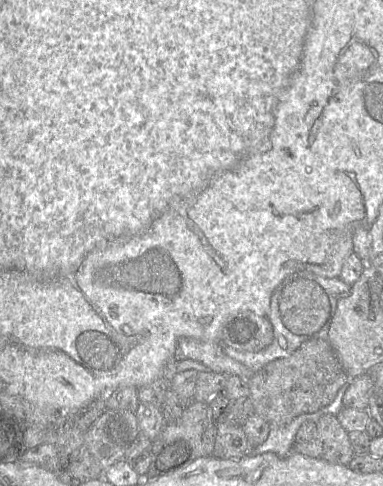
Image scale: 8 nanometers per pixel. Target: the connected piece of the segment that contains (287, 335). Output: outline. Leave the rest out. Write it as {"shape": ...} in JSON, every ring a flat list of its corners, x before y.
{"shape":[[308,271,291,274,274,289,271,295,267,319,273,327,272,343,258,352,239,351,228,346,222,346,222,350,256,373,268,363,288,357,308,340,327,340,337,302,348,296,350,292,351,285,340,278,325,278]]}

